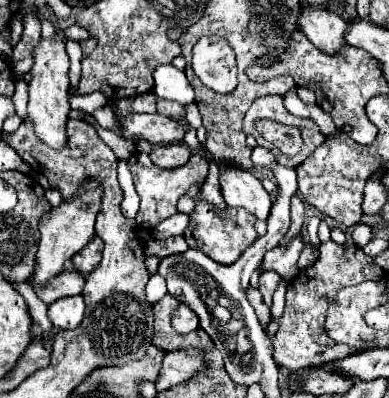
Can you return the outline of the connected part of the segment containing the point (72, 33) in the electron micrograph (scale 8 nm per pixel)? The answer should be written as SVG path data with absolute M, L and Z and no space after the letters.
M73 24L73 26L69 26L69 28L65 30L65 36L67 36L69 40L83 42L83 40L87 40L87 38L89 38L89 32L87 32L85 28L79 28L77 24Z

